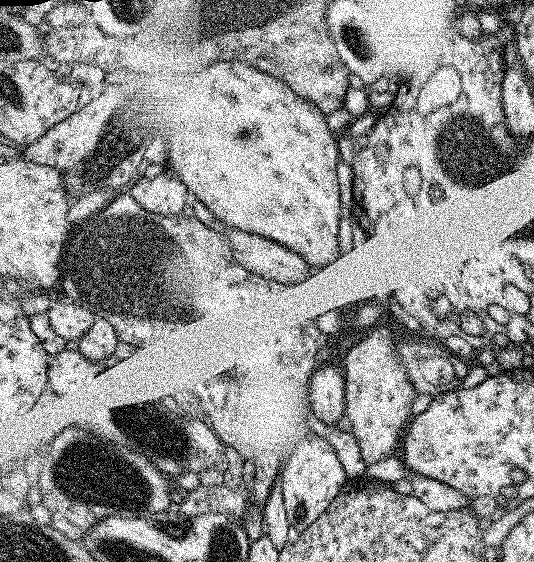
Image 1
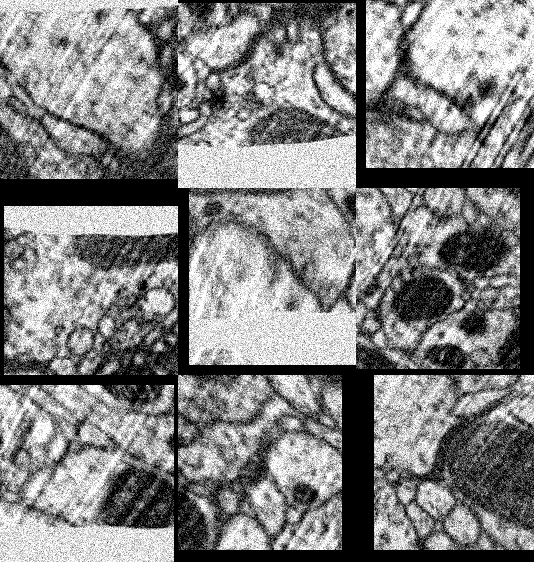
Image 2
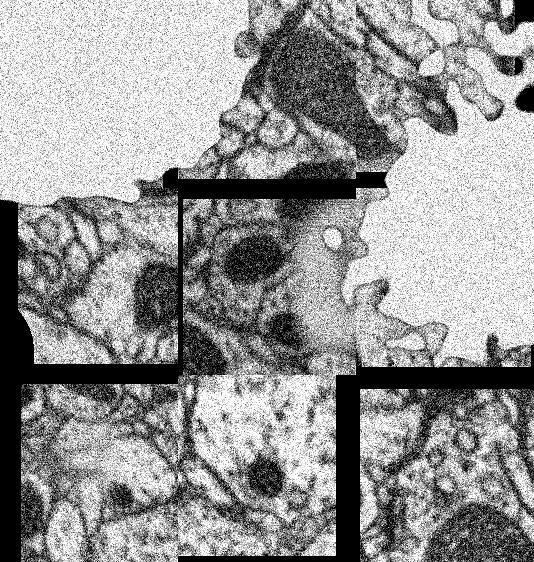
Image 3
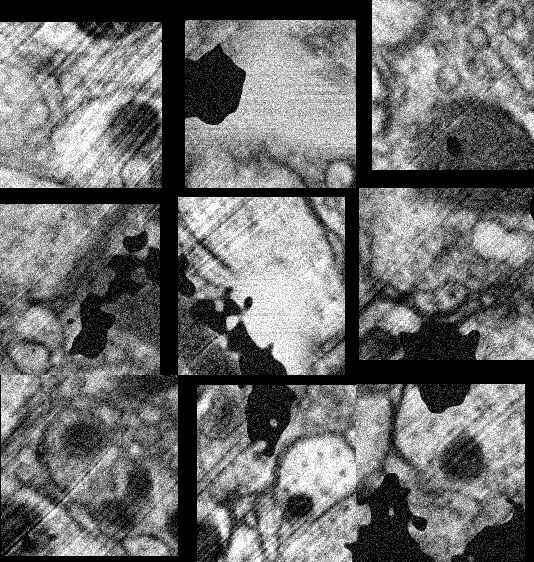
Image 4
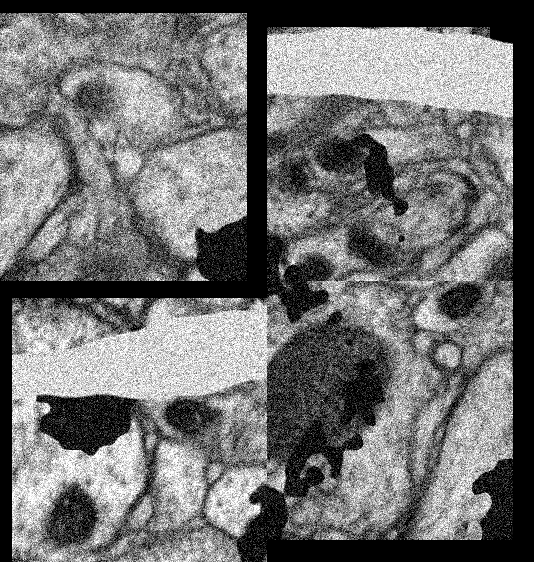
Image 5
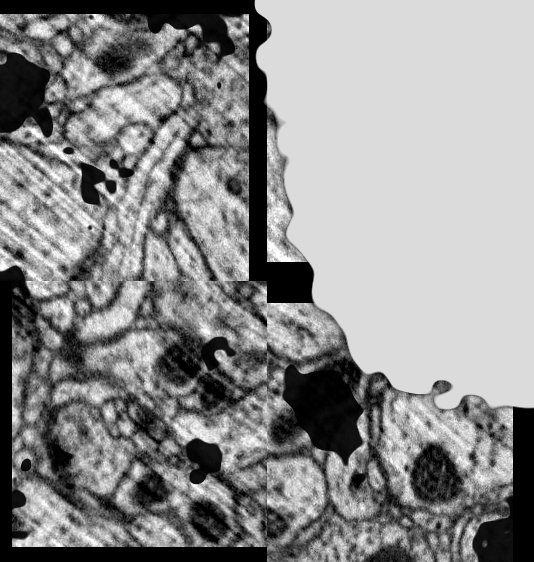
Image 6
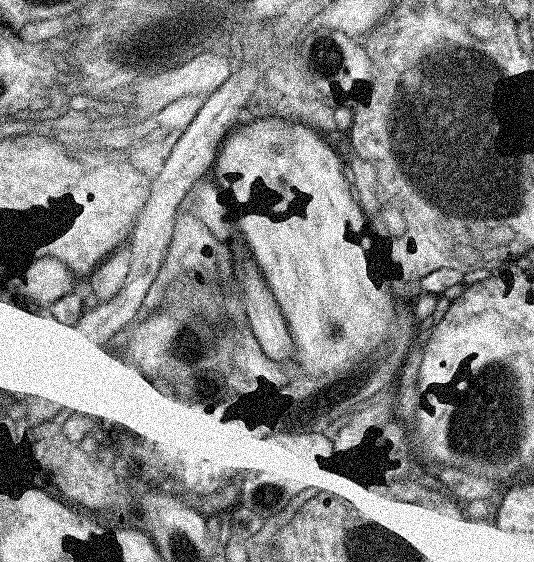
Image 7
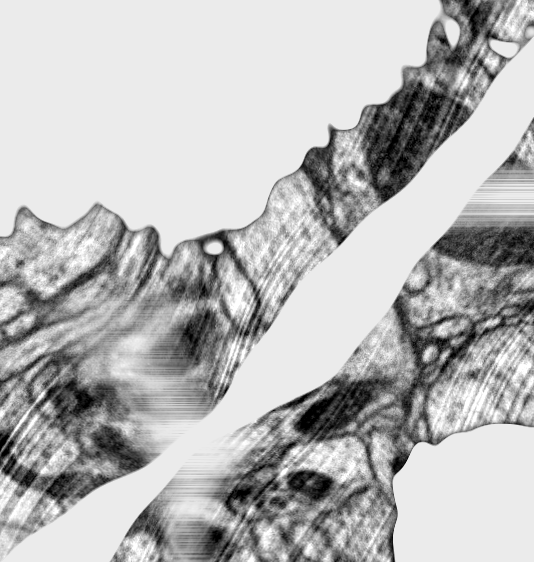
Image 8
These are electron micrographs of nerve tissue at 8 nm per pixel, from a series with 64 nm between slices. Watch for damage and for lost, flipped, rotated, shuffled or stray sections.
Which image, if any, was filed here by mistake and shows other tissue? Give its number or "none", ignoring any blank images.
none

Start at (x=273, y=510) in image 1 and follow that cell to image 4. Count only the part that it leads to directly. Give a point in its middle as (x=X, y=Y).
(x=267, y=515)

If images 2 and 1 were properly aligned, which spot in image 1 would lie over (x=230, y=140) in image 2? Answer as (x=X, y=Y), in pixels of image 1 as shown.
(x=407, y=145)

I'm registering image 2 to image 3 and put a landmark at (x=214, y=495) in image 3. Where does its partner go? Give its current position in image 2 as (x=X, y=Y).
(x=438, y=116)

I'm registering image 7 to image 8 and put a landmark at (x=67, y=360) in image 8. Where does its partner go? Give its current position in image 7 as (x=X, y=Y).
(x=116, y=352)

